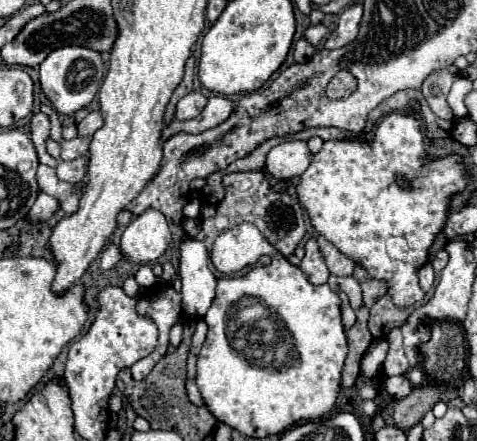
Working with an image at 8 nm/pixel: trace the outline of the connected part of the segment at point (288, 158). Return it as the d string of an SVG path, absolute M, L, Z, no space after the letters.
M286 141L276 145L266 157L266 171L278 179L302 175L312 161L306 141Z

